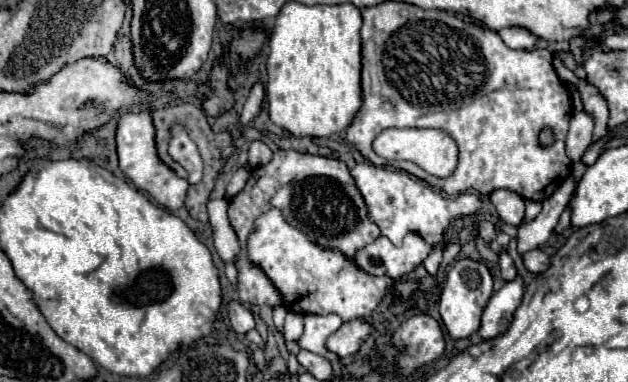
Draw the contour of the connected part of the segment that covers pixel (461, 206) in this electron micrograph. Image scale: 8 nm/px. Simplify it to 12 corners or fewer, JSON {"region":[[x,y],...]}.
{"region":[[357,164],[371,220],[395,246],[411,230],[435,244],[479,194],[445,199],[407,172]]}

